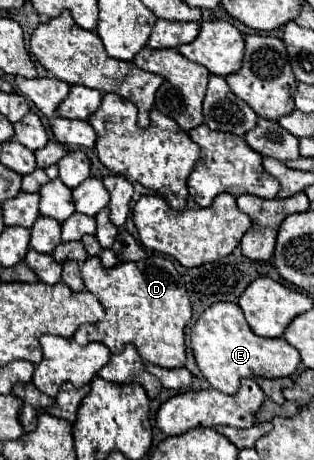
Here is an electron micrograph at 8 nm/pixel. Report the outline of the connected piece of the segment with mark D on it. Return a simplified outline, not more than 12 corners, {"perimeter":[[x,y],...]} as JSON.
{"perimeter":[[170,258],[82,264],[106,318],[78,344],[184,366],[192,306]]}

